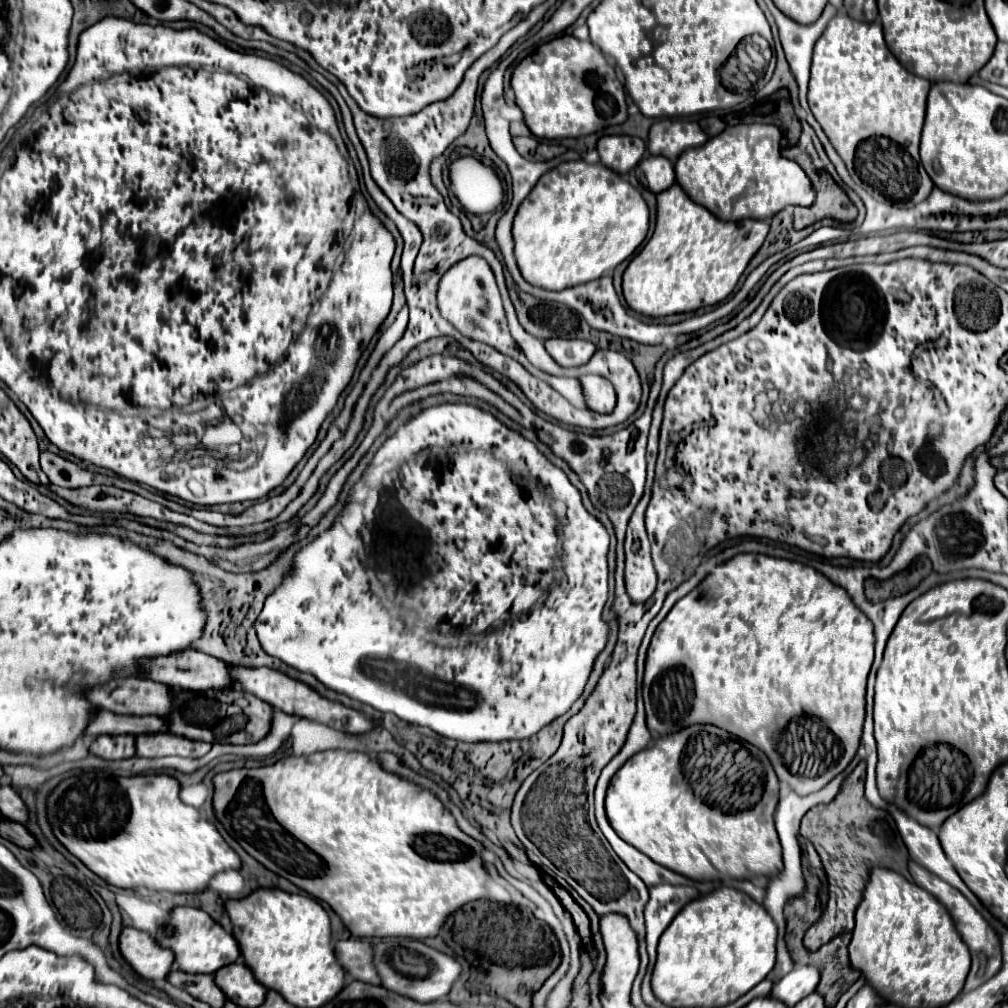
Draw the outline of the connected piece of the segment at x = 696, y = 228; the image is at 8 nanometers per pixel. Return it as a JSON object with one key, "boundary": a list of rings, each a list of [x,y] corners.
{"boundary":[[[674,184],[656,196],[656,228],[646,246],[632,258],[622,276],[626,304],[644,316],[668,316],[694,312],[700,306],[712,306],[726,300],[750,258],[762,246],[770,230],[764,220],[722,222],[706,208],[692,202],[686,192]]]}

